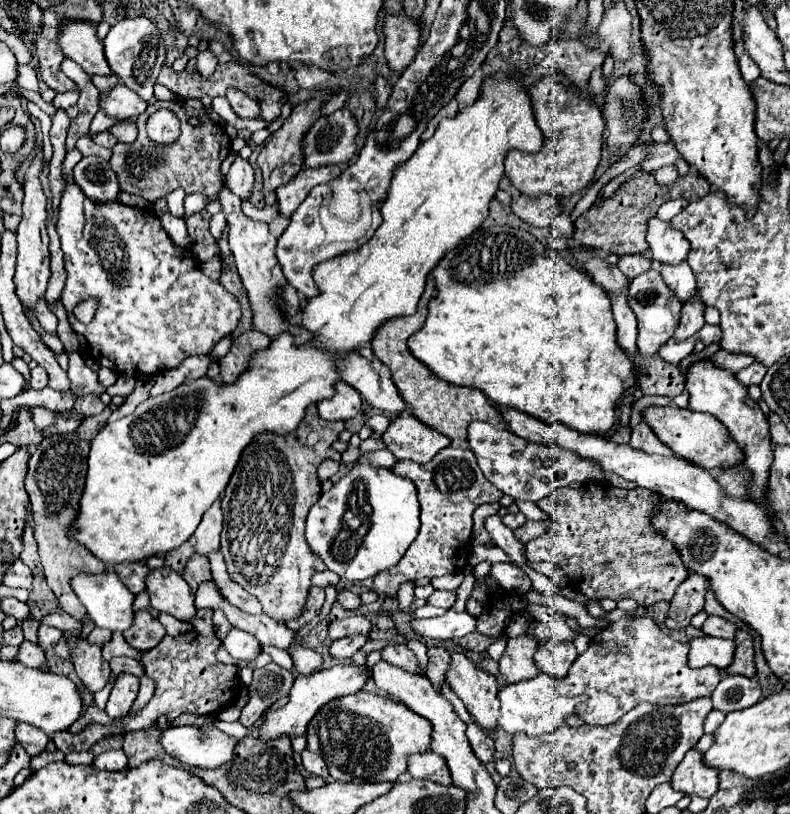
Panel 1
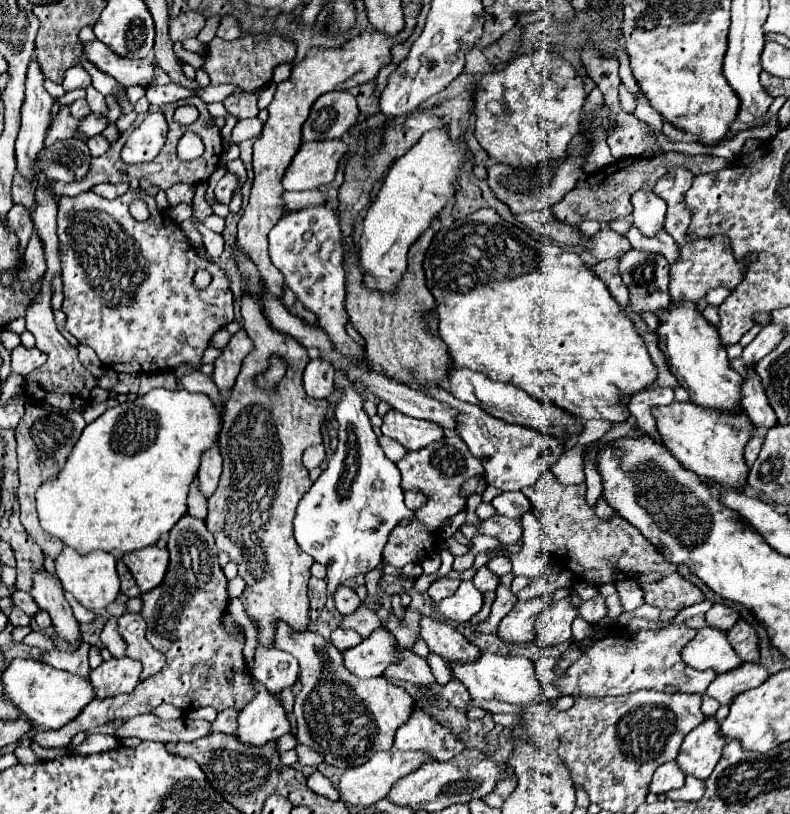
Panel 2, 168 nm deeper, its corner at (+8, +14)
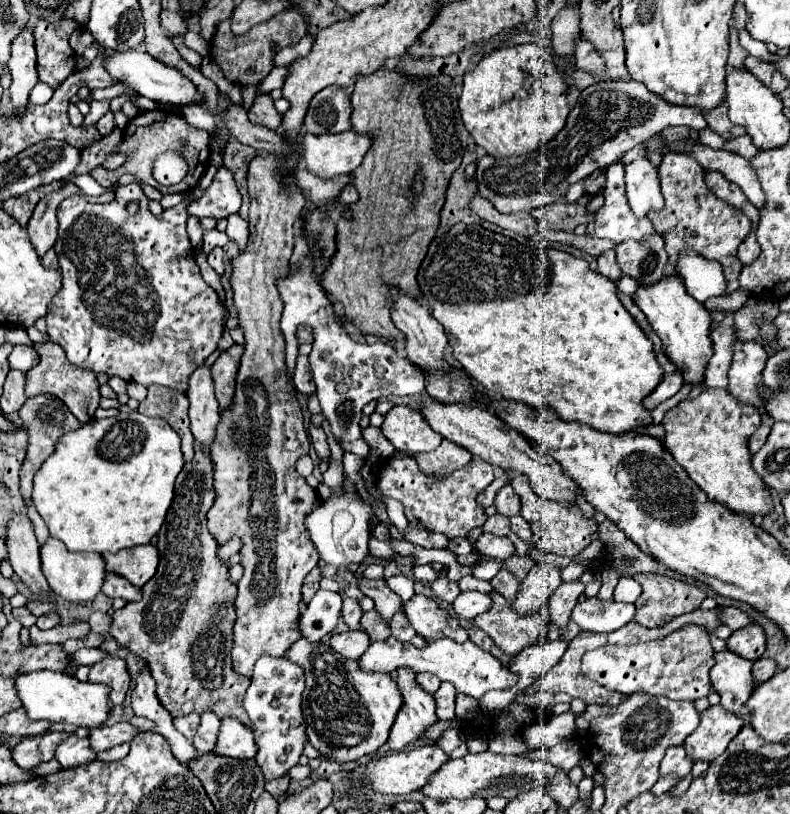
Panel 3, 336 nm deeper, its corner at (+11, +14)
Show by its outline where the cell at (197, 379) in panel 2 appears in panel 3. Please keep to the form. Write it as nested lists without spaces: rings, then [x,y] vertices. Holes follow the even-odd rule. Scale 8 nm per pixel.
[[[200,366],[190,376],[190,386],[186,396],[190,400],[190,430],[194,434],[194,440],[198,440],[210,452],[220,412],[214,396],[212,372],[208,366]]]

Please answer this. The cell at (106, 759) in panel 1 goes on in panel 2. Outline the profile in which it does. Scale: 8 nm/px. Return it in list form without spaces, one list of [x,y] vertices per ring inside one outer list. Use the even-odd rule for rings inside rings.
[[[89,734],[85,738],[85,742],[81,742],[77,746],[77,754],[95,754],[95,752],[107,752],[111,748],[117,748],[117,738],[109,736],[109,734]]]

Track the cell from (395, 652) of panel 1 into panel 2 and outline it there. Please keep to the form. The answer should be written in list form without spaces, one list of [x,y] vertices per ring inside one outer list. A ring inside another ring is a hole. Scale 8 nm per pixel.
[[[397,648],[397,662],[389,664],[383,674],[387,678],[407,680],[407,682],[413,682],[413,684],[423,684],[423,686],[429,686],[431,682],[435,682],[427,660],[417,656],[409,648]]]

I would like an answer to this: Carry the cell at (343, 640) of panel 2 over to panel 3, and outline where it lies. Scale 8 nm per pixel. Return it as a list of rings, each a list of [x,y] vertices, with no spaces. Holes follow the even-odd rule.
[[[360,630],[332,634],[332,638],[330,638],[332,650],[346,658],[352,658],[352,660],[358,660],[364,654],[364,650],[368,650],[368,644],[370,644],[368,634],[360,632]]]

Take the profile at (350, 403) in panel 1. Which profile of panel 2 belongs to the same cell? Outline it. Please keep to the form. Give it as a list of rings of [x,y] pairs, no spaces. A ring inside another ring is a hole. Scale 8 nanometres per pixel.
[[[323,358],[311,360],[303,372],[303,386],[315,400],[329,398],[335,392],[335,368]]]

